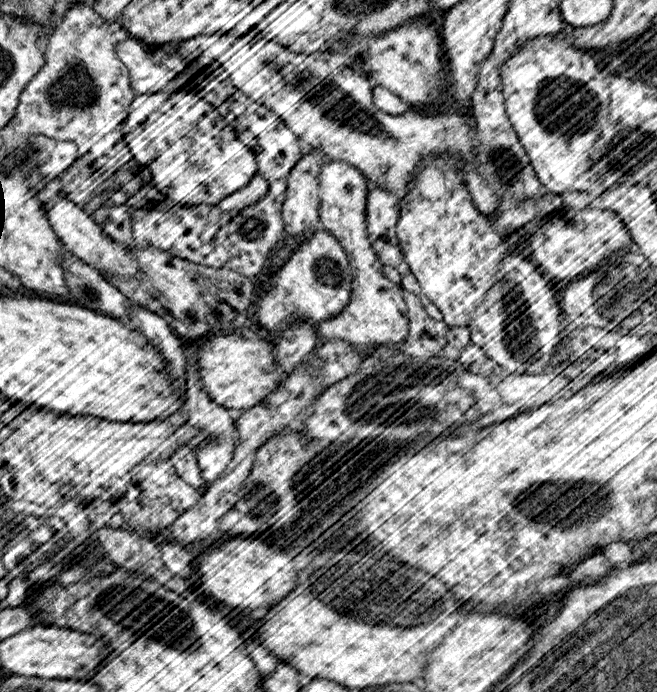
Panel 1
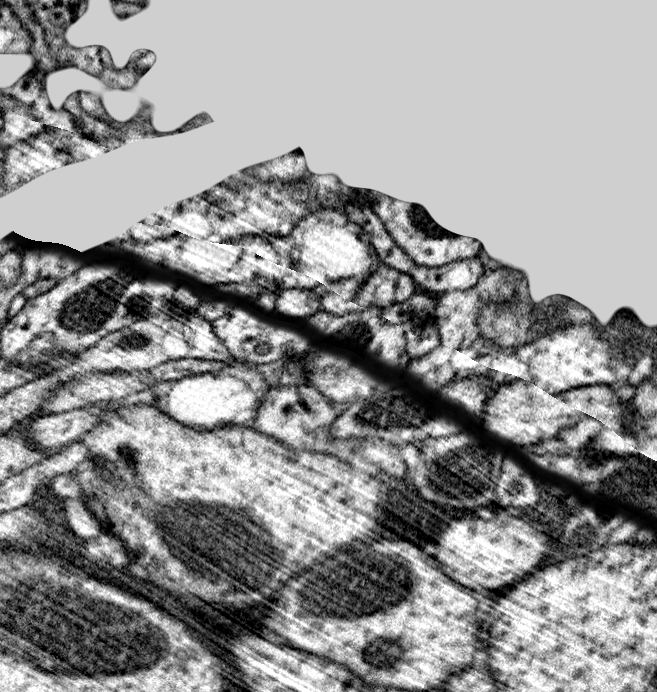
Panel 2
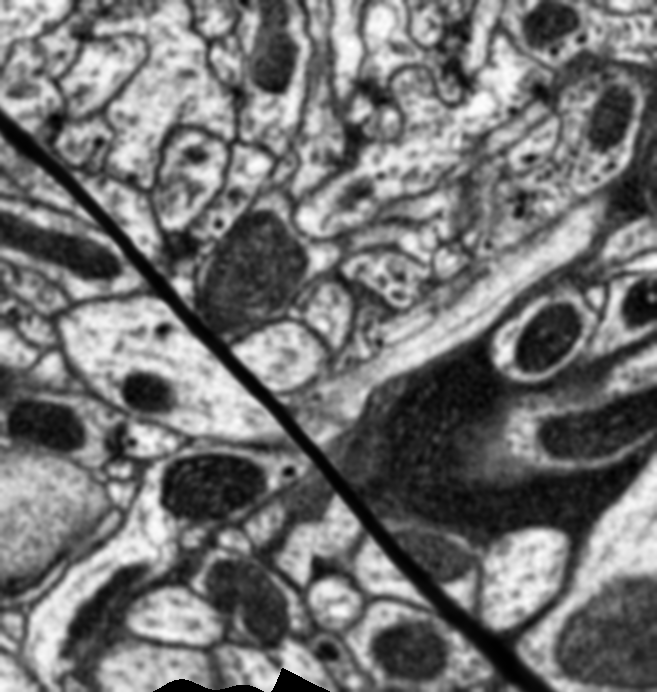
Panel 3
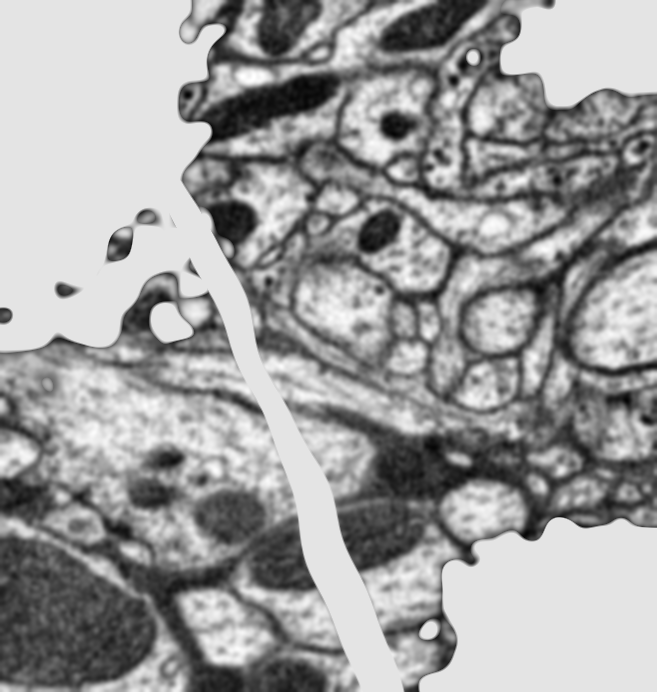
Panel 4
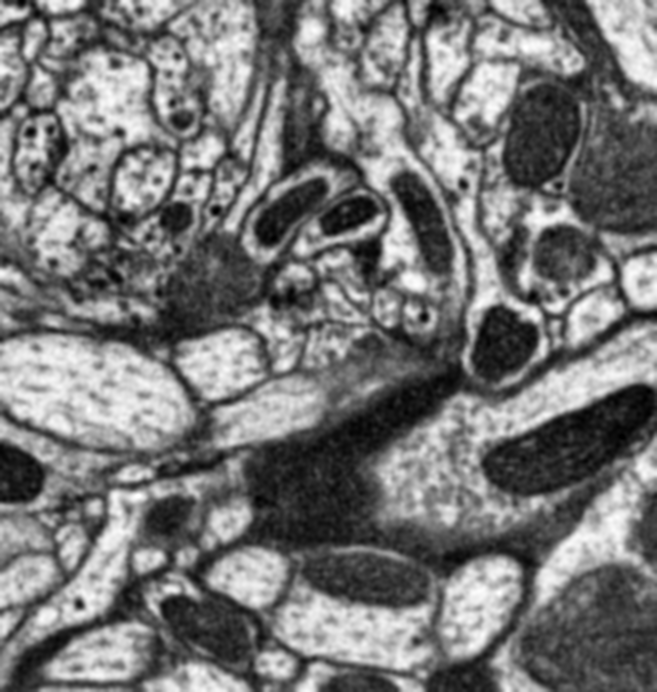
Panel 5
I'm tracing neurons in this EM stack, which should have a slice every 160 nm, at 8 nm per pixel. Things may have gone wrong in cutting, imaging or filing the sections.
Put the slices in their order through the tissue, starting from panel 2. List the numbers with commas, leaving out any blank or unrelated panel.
2, 4, 1, 5, 3

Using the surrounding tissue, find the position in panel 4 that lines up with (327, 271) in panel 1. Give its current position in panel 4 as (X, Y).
(388, 218)

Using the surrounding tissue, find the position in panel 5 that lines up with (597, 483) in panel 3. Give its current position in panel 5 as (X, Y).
(555, 504)

